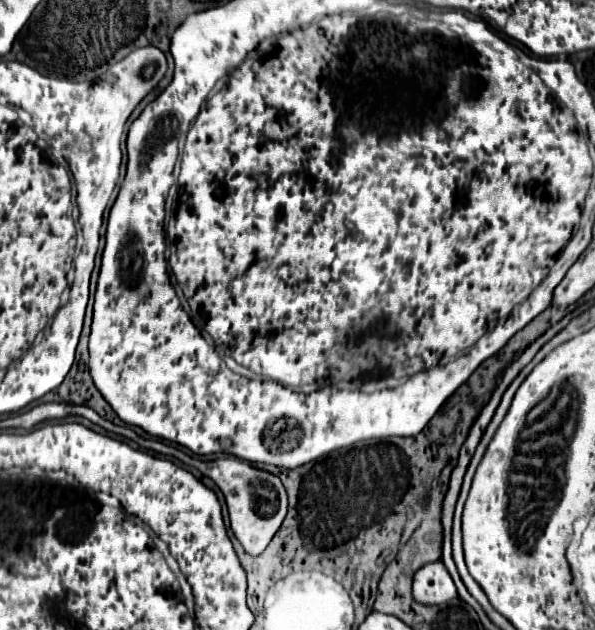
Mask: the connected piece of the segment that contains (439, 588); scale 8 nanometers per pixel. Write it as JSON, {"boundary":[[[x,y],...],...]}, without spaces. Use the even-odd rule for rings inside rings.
{"boundary":[[[435,561],[417,571],[413,583],[413,595],[415,599],[419,599],[419,603],[439,605],[445,603],[447,599],[453,599],[457,595],[457,589],[445,565],[441,561]]]}

